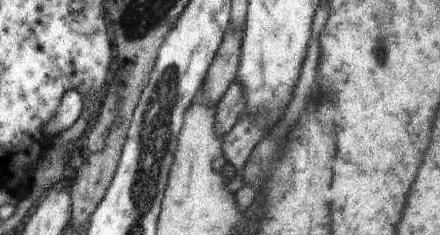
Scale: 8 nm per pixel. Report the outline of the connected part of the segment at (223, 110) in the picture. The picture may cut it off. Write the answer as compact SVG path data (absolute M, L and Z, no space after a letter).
M234 80L220 102L216 104L216 122L214 132L224 137L225 134L235 125L235 122L244 114L246 108L246 96L244 88L238 80Z

